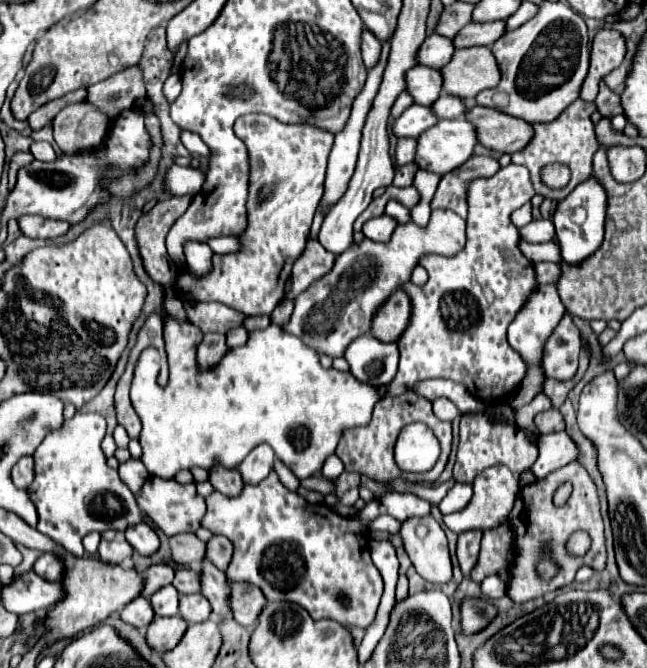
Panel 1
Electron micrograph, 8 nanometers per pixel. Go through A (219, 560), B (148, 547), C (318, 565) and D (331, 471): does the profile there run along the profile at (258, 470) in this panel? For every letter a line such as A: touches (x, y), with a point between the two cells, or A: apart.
A: apart
B: apart
C: touches (260, 481)
D: apart

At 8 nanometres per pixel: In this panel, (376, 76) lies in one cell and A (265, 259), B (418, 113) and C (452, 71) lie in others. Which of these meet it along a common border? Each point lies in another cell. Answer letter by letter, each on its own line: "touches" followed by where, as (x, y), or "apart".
A: touches (326, 168)
B: apart
C: apart

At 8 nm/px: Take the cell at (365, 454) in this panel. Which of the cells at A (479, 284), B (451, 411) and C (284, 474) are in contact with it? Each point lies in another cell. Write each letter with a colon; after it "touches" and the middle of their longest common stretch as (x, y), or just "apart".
A: touches (397, 395)
B: touches (436, 414)
C: apart

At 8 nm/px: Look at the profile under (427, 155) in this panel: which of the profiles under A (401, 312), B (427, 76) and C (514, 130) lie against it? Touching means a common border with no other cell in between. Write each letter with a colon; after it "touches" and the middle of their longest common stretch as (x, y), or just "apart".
A: apart
B: apart
C: touches (474, 128)

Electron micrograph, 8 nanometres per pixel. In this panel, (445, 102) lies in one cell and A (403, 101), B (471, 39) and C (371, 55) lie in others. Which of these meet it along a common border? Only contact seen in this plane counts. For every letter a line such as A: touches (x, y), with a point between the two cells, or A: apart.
A: apart
B: apart
C: apart

